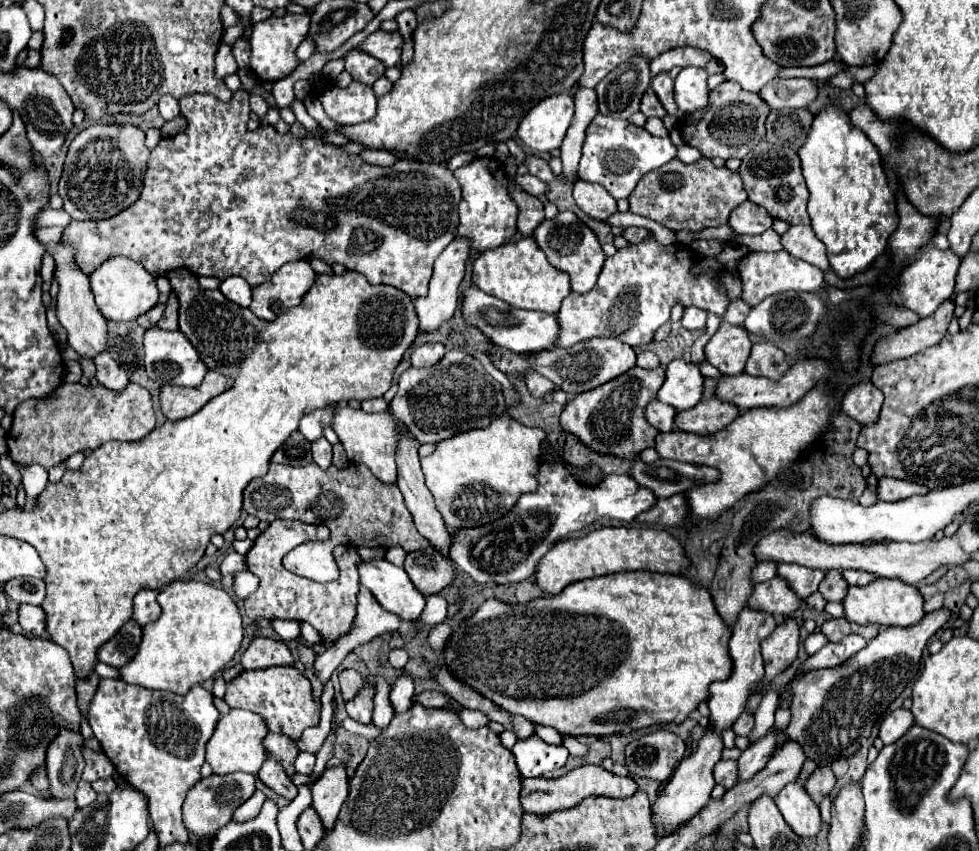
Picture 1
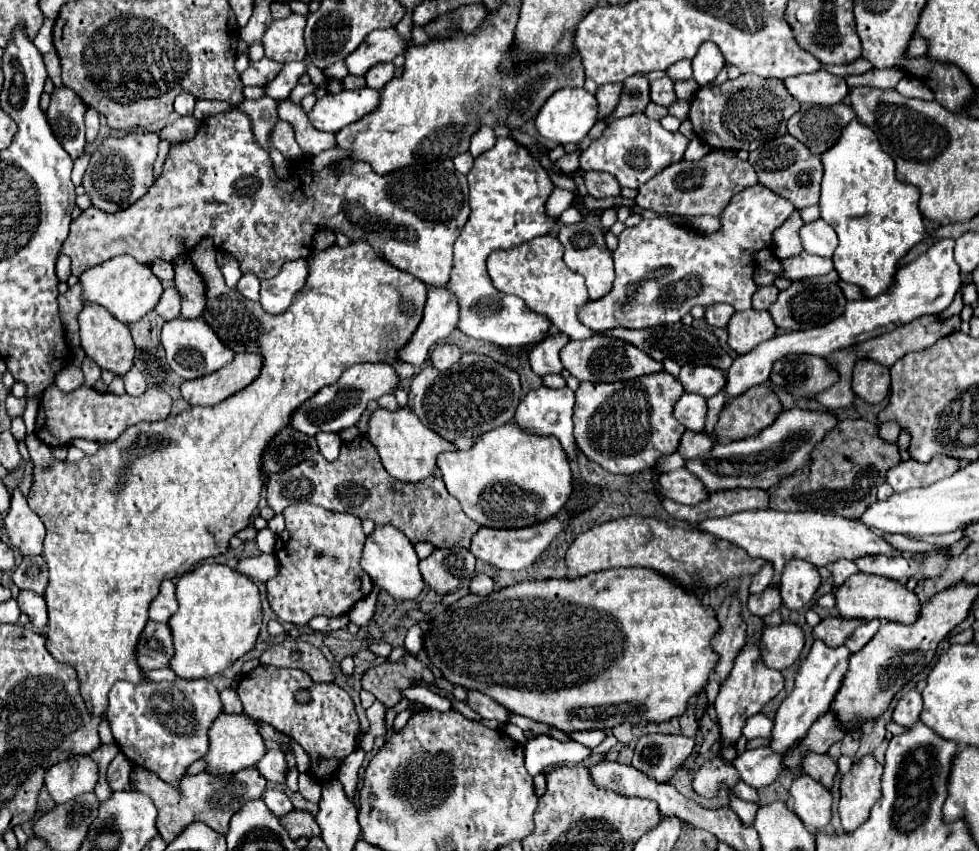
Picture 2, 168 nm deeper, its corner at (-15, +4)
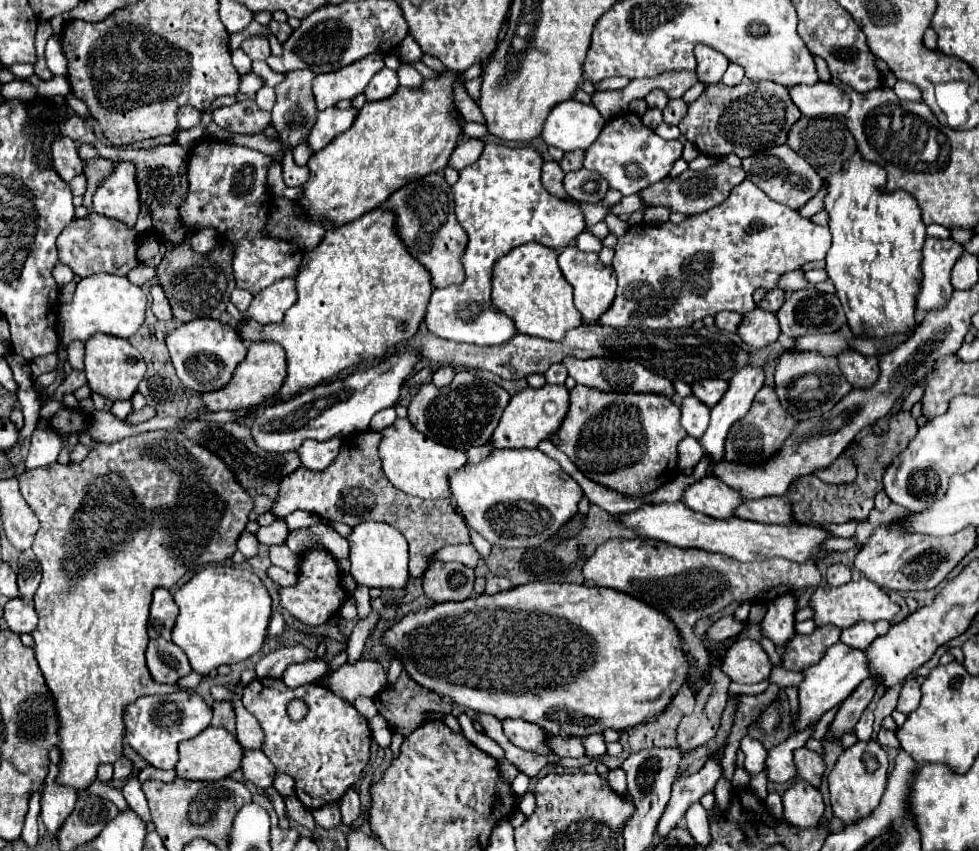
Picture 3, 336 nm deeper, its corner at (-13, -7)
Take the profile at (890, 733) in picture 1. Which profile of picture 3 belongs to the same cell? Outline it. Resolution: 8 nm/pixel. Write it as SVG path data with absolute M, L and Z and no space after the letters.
M906 680L898 698L898 710L904 714L910 714L912 710L918 708L920 704L920 684L918 680Z

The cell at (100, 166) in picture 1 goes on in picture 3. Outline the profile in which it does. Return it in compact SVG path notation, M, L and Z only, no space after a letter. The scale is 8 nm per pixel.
M118 162L114 166L114 172L98 186L94 194L94 210L134 228L140 214L140 202L136 168L132 162Z

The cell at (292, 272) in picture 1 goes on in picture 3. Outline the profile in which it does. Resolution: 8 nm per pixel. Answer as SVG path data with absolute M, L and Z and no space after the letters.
M284 278L274 286L258 292L248 308L248 316L258 324L282 322L284 312L296 302L296 286L292 278Z

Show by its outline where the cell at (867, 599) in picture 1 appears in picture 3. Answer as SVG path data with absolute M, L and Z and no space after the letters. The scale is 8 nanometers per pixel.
M858 578L852 580L850 584L832 588L832 586L818 586L816 592L812 594L808 606L814 610L814 622L816 626L824 626L824 624L834 624L838 628L848 628L858 620L868 620L868 622L876 622L876 620L892 620L894 614L900 610L898 604L894 604L888 594L878 588L874 582L870 582L868 578Z

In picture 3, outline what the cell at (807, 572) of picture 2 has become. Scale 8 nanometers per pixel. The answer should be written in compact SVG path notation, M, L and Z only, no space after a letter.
M790 594L776 598L760 622L760 634L776 646L786 644L794 636L794 612L796 600Z

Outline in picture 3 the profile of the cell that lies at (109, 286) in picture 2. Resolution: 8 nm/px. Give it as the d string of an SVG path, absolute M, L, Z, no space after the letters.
M94 274L82 278L76 286L70 304L64 304L60 310L60 338L62 344L70 344L72 340L86 342L90 336L102 332L116 338L130 338L144 322L146 296L140 286L130 284L124 276L112 274Z

